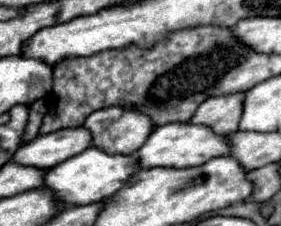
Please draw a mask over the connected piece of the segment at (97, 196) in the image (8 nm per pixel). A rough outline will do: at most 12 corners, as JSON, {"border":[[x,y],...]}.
{"border":[[90,146],[46,174],[46,188],[82,206],[114,196],[136,156]]}

